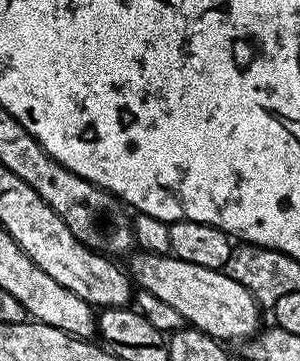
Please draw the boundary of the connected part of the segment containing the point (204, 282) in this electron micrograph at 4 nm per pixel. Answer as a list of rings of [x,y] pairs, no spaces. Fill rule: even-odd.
[[[135,251],[130,254],[129,260],[132,282],[139,289],[157,295],[157,299],[181,311],[184,322],[190,328],[200,329],[220,343],[239,343],[259,332],[261,306],[248,289],[241,287],[241,283],[237,283],[237,279],[230,277],[224,270],[197,267],[197,263],[185,263],[185,259],[177,259],[166,253]]]

